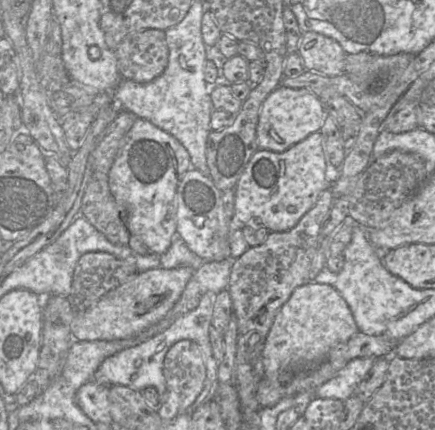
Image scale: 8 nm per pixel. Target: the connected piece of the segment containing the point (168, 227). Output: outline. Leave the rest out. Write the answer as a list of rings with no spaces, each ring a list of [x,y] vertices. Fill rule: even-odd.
[[[136,118],[108,172],[108,184],[111,194],[119,206],[121,217],[130,232],[137,236],[150,253],[161,255],[171,245],[176,233],[176,189],[183,175],[192,167],[190,156],[185,147],[169,133],[151,122]]]

